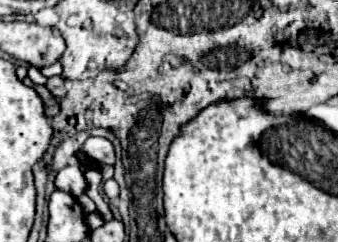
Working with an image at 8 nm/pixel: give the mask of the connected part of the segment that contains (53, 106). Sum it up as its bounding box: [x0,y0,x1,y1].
[23,78,59,118]

